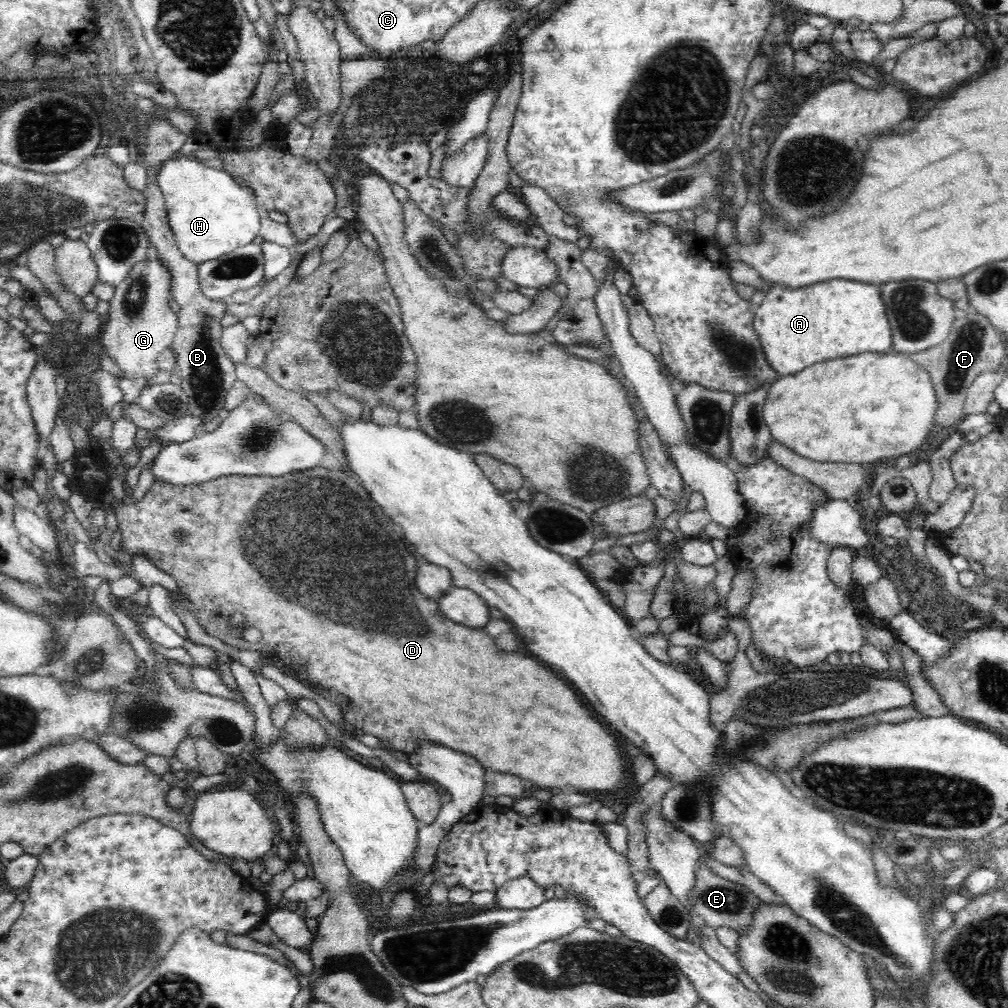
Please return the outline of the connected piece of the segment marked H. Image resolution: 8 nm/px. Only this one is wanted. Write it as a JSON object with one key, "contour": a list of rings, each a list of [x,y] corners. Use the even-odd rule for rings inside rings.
{"contour":[[[181,154],[161,162],[156,180],[157,185],[162,189],[168,222],[174,232],[173,235],[180,251],[196,265],[207,260],[220,258],[220,256],[224,256],[224,254],[228,254],[240,246],[246,246],[260,235],[262,211],[256,205],[254,196],[248,188],[240,185],[228,171],[205,166],[200,159]]]}

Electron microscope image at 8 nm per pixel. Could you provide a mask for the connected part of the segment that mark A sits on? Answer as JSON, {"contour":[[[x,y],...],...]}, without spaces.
{"contour":[[[830,280],[804,288],[771,286],[762,303],[752,311],[753,327],[772,369],[784,377],[840,356],[893,352],[894,339],[878,288],[848,280]]]}

